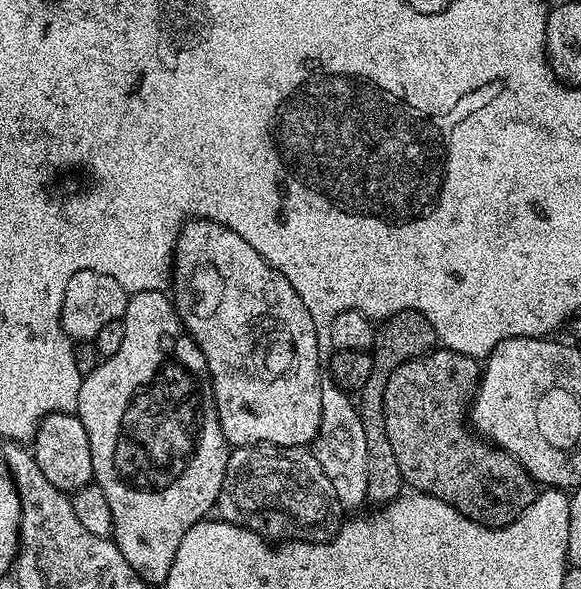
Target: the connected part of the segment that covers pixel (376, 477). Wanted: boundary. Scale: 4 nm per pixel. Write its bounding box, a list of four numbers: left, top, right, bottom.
[358,309,436,507]

